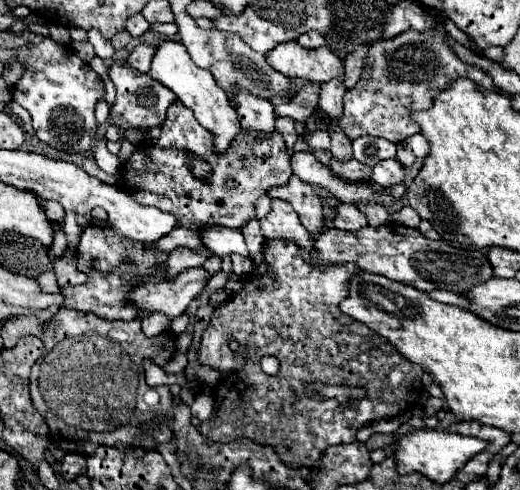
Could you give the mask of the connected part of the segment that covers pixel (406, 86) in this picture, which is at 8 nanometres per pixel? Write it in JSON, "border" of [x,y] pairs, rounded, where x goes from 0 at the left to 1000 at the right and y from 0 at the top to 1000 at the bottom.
{"border":[[[783,63],[763,71],[760,80],[721,84],[706,96],[694,161],[679,182],[667,182],[663,190],[663,222],[652,239],[652,259],[663,267],[671,284],[687,284],[694,276],[721,276],[767,292],[779,280],[806,271],[806,255],[790,247],[787,231],[825,222],[833,190],[856,182],[860,169],[867,169],[879,157],[902,157],[933,182],[952,178],[937,149],[902,133],[894,133],[890,141],[890,129],[879,129],[879,112],[852,80],[852,63],[837,71]]]}

